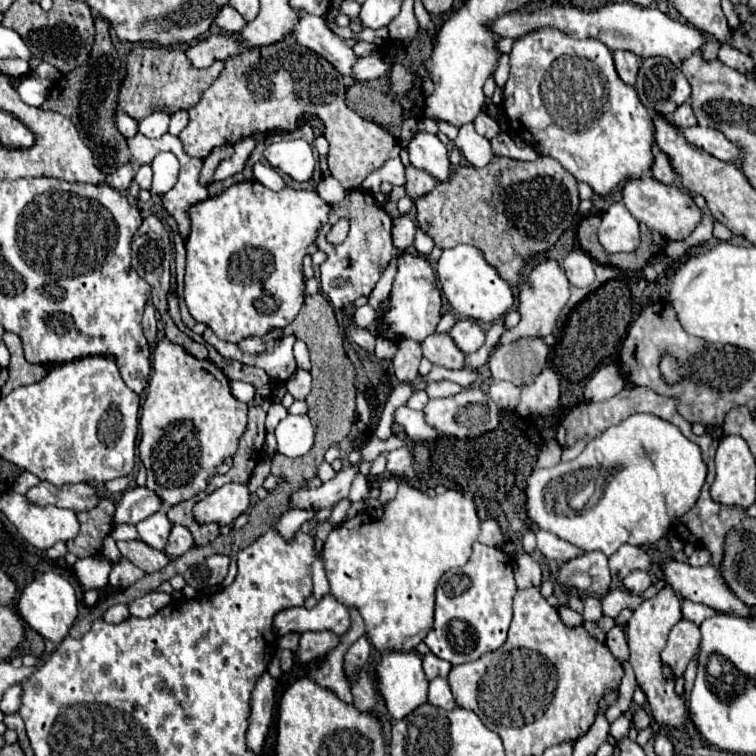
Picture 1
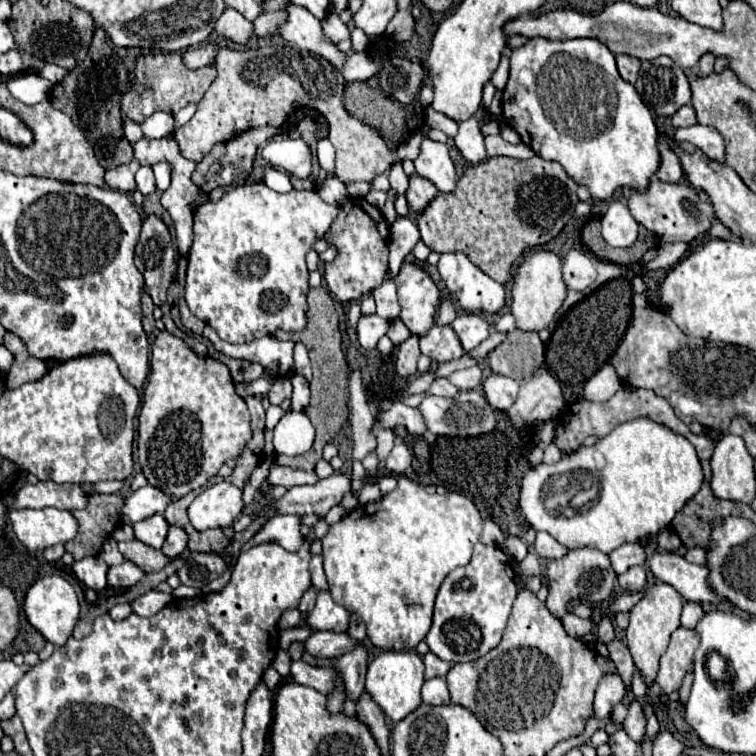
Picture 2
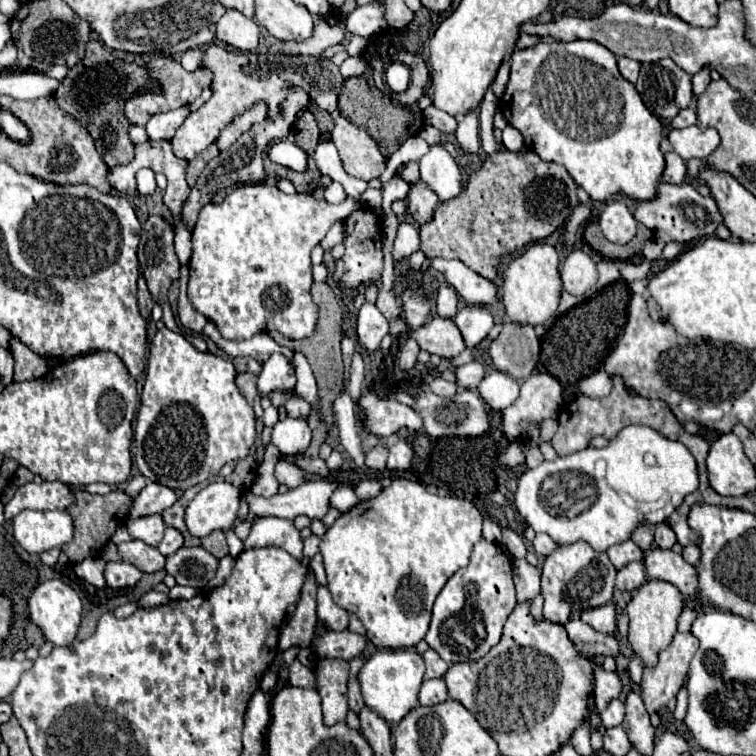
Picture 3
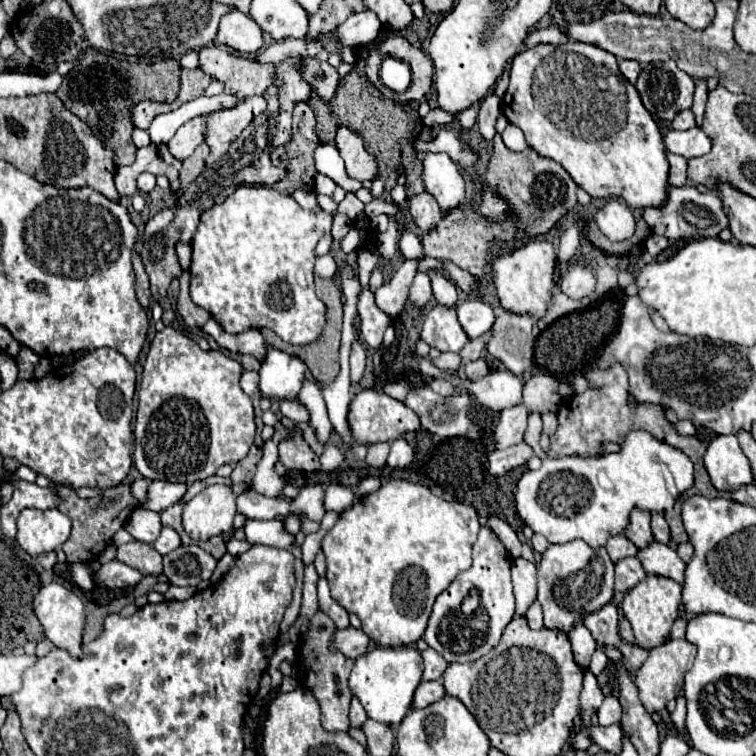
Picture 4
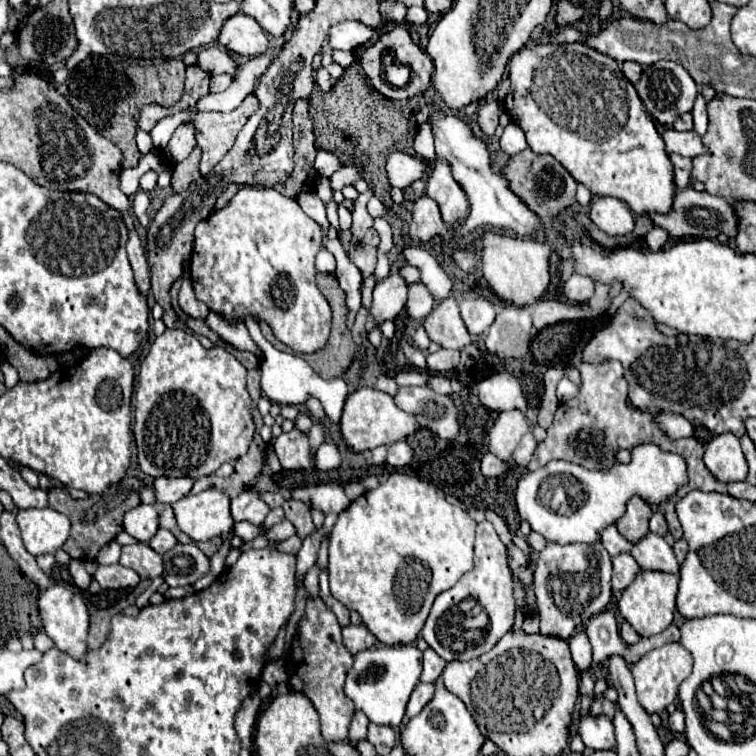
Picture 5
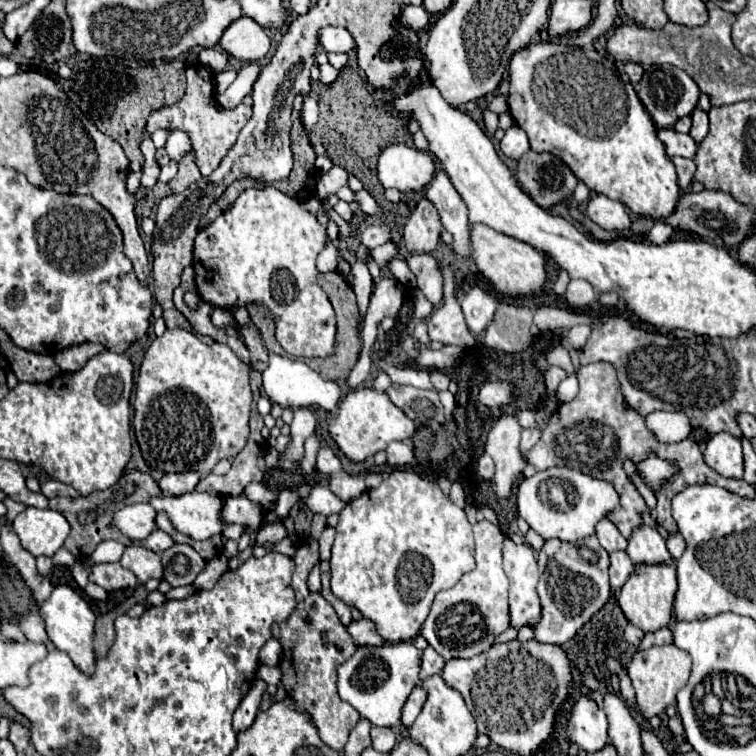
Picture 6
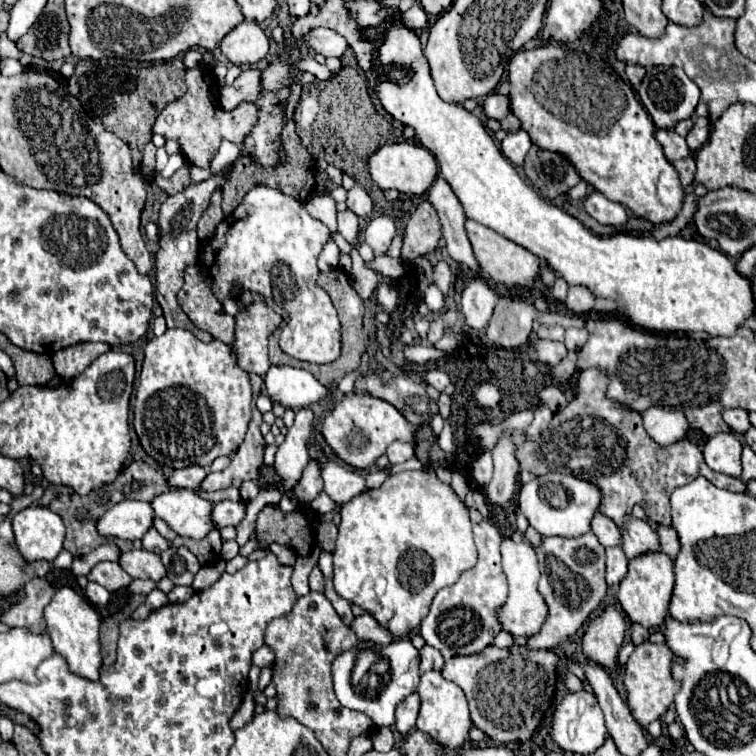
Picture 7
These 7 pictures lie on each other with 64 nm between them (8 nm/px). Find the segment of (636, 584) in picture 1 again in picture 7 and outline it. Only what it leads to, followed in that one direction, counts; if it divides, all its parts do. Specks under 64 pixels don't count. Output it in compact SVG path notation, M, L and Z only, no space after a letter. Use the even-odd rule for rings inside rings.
M606 548L606 582L608 586L618 586L620 580L626 576L628 560L622 548Z

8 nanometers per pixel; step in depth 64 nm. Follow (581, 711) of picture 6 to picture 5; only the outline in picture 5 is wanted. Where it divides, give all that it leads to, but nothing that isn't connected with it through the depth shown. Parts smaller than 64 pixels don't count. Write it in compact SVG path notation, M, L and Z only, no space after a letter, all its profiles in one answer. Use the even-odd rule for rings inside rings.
M590 712L580 714L578 722L576 722L576 732L580 734L586 748L592 748L592 750L616 748L614 726L612 726L610 718L606 718L604 714L600 714L600 716L592 716Z

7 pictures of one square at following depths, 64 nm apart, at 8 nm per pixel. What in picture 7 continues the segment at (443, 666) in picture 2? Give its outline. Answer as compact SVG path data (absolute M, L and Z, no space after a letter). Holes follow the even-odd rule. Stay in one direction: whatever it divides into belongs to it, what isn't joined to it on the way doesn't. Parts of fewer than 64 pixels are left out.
M424 646L420 650L420 672L428 672L428 670L442 670L444 666L444 658L440 656L440 650L432 648L432 646Z

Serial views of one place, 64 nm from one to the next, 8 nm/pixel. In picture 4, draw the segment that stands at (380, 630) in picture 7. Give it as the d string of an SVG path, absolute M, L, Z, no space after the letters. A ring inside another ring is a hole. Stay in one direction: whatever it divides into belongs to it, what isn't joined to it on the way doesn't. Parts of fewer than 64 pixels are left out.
M352 626L338 630L334 636L334 648L340 650L348 658L362 656L368 650L368 644L370 644L370 638L362 630Z

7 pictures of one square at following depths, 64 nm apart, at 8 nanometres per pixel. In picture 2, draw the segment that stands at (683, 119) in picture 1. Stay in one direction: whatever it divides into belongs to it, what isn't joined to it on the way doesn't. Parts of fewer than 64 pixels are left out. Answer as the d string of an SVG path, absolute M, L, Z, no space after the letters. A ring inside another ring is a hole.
M686 104L684 108L680 108L672 116L672 126L674 128L684 128L684 126L692 126L692 124L696 124L696 114L694 114L694 108L690 104Z

